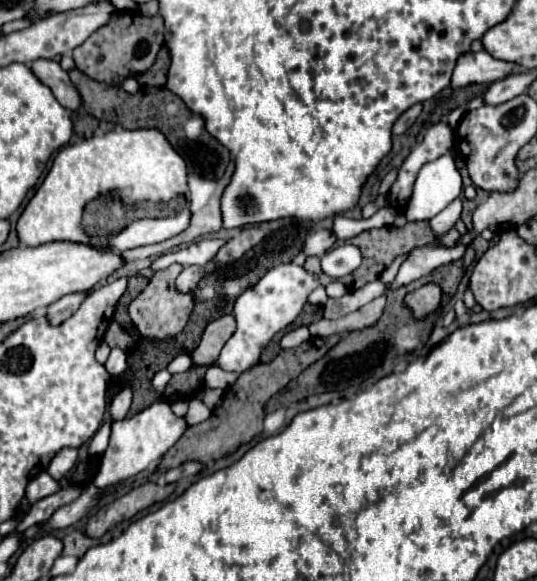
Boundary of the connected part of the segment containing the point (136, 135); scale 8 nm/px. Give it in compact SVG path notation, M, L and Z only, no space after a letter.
M116 127L104 135L94 135L74 145L66 145L54 157L52 169L24 207L16 233L20 245L36 247L52 241L88 243L90 235L82 229L84 205L98 195L114 193L124 203L136 201L162 201L168 203L176 197L190 199L186 185L188 163L170 145L160 129L122 129Z

